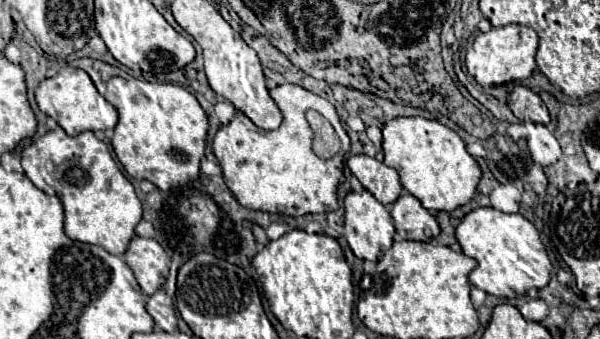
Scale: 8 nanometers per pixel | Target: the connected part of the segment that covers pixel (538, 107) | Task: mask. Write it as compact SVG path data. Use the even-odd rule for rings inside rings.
M516 85L514 91L510 93L510 99L512 99L510 109L520 121L532 121L532 123L542 123L542 125L550 123L546 105L542 103L540 95L534 93L532 89L524 85Z

